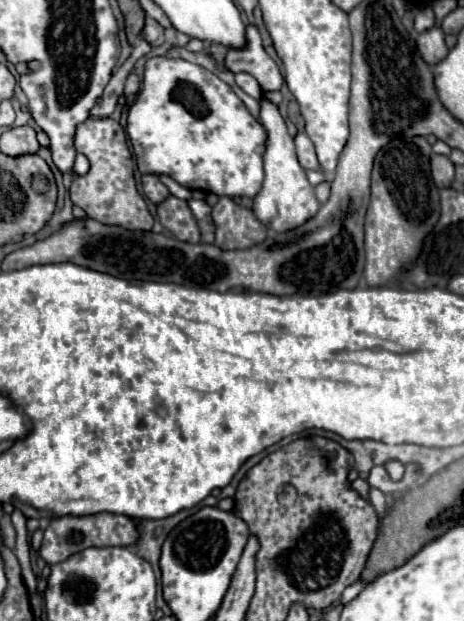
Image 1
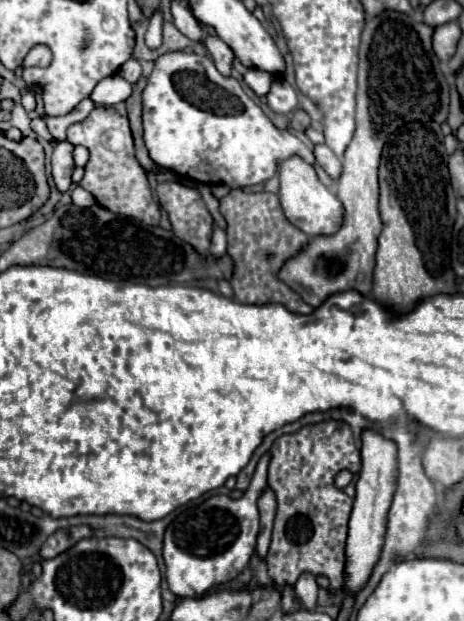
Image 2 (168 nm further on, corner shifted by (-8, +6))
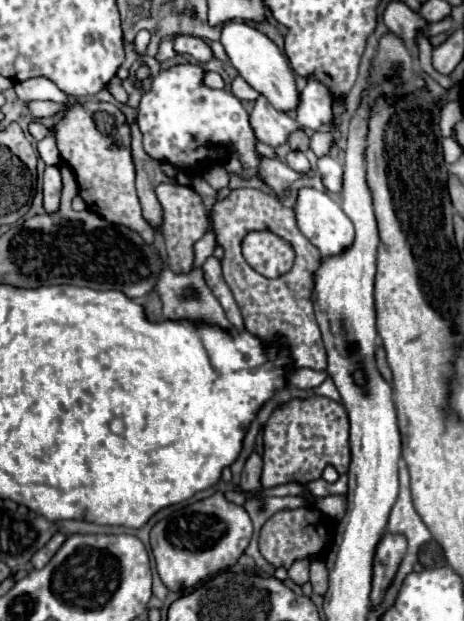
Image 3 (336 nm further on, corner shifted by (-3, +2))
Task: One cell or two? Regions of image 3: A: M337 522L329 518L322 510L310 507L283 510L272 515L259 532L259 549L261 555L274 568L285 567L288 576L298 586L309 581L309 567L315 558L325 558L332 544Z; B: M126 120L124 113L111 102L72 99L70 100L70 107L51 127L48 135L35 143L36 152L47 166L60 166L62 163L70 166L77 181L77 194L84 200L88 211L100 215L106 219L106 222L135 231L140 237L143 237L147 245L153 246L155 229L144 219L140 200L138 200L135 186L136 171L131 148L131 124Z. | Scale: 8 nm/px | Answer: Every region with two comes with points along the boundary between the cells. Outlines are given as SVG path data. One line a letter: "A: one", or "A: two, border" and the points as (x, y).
A: two, border (313, 559), (310, 556), (298, 558), (287, 569)
B: two, border (50, 130), (57, 146), (62, 162)

